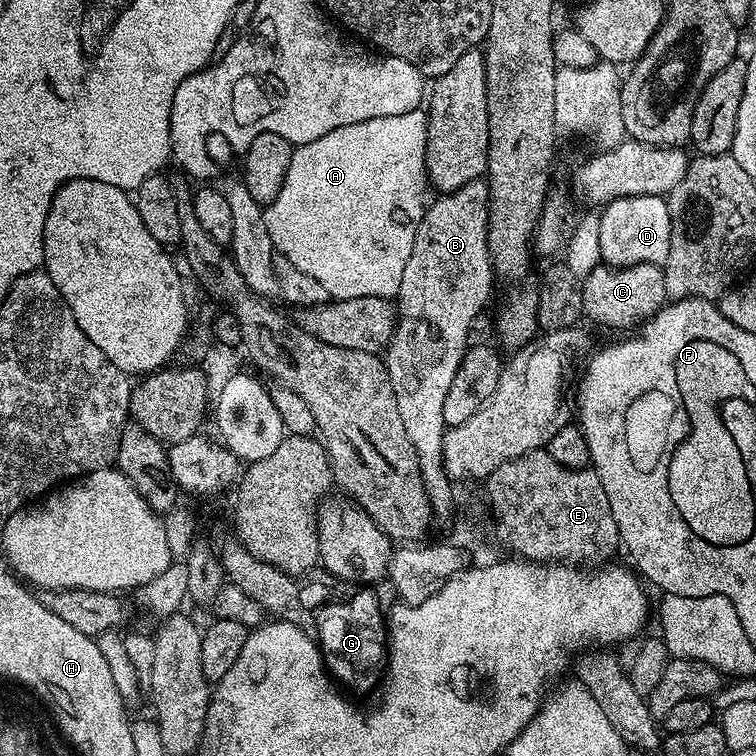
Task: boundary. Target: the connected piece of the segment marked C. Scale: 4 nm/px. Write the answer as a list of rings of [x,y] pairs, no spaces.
[[[601,262],[581,283],[582,306],[584,316],[592,319],[596,324],[605,324],[608,328],[632,328],[643,325],[644,321],[651,320],[665,304],[669,303],[666,294],[666,278],[664,269],[659,264],[635,264],[625,268],[611,268],[606,263]]]

